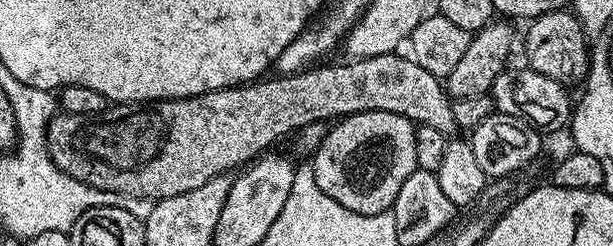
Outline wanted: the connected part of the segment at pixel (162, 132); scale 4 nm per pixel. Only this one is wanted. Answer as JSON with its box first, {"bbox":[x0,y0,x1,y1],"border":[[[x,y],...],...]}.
{"bbox":[47,52,458,203],"border":[[[395,52],[388,53],[387,55],[375,55],[371,59],[359,59],[358,61],[349,59],[344,62],[346,65],[323,65],[325,63],[321,63],[316,67],[306,69],[303,73],[292,73],[289,77],[273,75],[268,79],[258,79],[240,87],[216,89],[210,93],[201,93],[198,97],[172,97],[169,101],[150,101],[148,103],[117,103],[106,109],[104,113],[96,113],[95,115],[71,115],[70,113],[61,111],[49,121],[47,151],[51,155],[55,167],[59,167],[65,173],[70,173],[75,179],[79,179],[99,191],[118,193],[124,197],[144,197],[156,203],[167,199],[171,195],[183,195],[187,191],[195,191],[195,187],[203,187],[203,183],[207,183],[211,179],[232,174],[234,171],[248,166],[250,162],[260,157],[262,153],[272,150],[276,146],[273,144],[280,137],[287,136],[288,133],[290,135],[296,134],[308,125],[333,123],[342,117],[349,117],[353,113],[362,113],[363,111],[391,111],[395,115],[403,115],[406,119],[412,121],[414,126],[426,125],[427,127],[435,127],[435,131],[446,135],[456,134],[458,128],[455,123],[451,98],[445,92],[442,82],[435,75],[431,75],[431,71],[423,71],[423,67],[419,67],[419,63],[415,63],[412,56],[401,56],[402,54],[400,52]]]}

